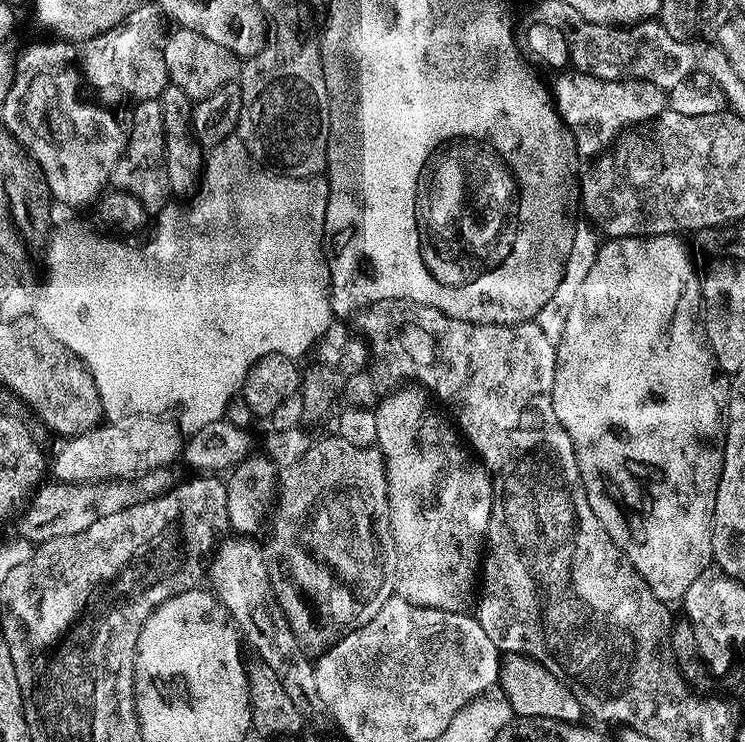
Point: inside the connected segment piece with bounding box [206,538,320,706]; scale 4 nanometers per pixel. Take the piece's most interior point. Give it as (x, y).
(239, 573)

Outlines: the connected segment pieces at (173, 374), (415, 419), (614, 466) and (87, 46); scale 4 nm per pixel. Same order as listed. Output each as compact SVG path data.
M233 134L207 153L195 192L196 197L189 208L184 204L168 202L155 213L156 229L141 248L131 248L128 245L131 243L121 242L116 238L103 240L102 237L95 236L92 232L83 232L80 228L53 231L46 241L43 249L44 268L48 273L44 276L44 289L40 292L40 309L35 309L34 315L37 322L54 338L58 338L58 342L62 342L62 346L73 352L87 368L100 401L100 411L109 421L120 420L124 416L168 414L171 408L176 408L179 404L184 408L192 408L196 404L197 425L225 419L228 405L241 395L246 374L256 360L261 360L263 356L301 358L327 334L328 323L334 320L330 305L328 261L322 247L324 214L328 205L328 182L323 175L299 180L261 170L248 155L239 135Z
M401 386L385 396L388 397L385 400L383 397L374 408L378 418L376 444L384 455L388 479L392 537L398 554L399 595L423 608L464 612L471 600L473 603L482 572L482 553L486 548L492 513L492 478L487 468L462 443L459 431L432 409L433 401L425 389Z
M679 235L670 236L618 236L608 238L603 241L598 250L598 254L594 258L594 266L590 266L590 274L586 274L586 282L582 282L581 288L578 289L578 295L574 297L574 302L570 309L570 315L566 318L566 327L562 330L562 338L556 342L556 366L555 366L555 386L552 391L554 398L554 412L563 429L571 438L571 445L574 446L575 457L578 459L578 470L582 474L582 482L586 490L586 498L590 502L590 510L594 510L594 514L598 518L598 522L602 522L602 526L606 530L606 534L610 534L610 538L616 547L620 549L625 560L631 564L632 569L640 575L646 582L646 586L650 586L650 590L662 601L676 602L683 601L686 590L690 590L690 585L694 583L694 578L698 578L698 574L702 574L713 563L712 555L712 506L716 497L716 487L718 486L718 478L722 470L722 462L724 454L721 445L718 443L717 437L722 432L722 413L726 408L726 388L720 385L722 379L721 373L714 367L712 351L708 349L708 342L704 338L702 331L702 305L700 303L700 281L701 273L696 272L696 268L692 265L692 256L688 253L688 248L683 244Z
M125 22L108 32L83 41L78 52L78 68L83 79L100 91L99 99L113 106L125 96L131 102L155 100L169 87L170 81L161 45L156 44L148 28L139 28L133 22Z

